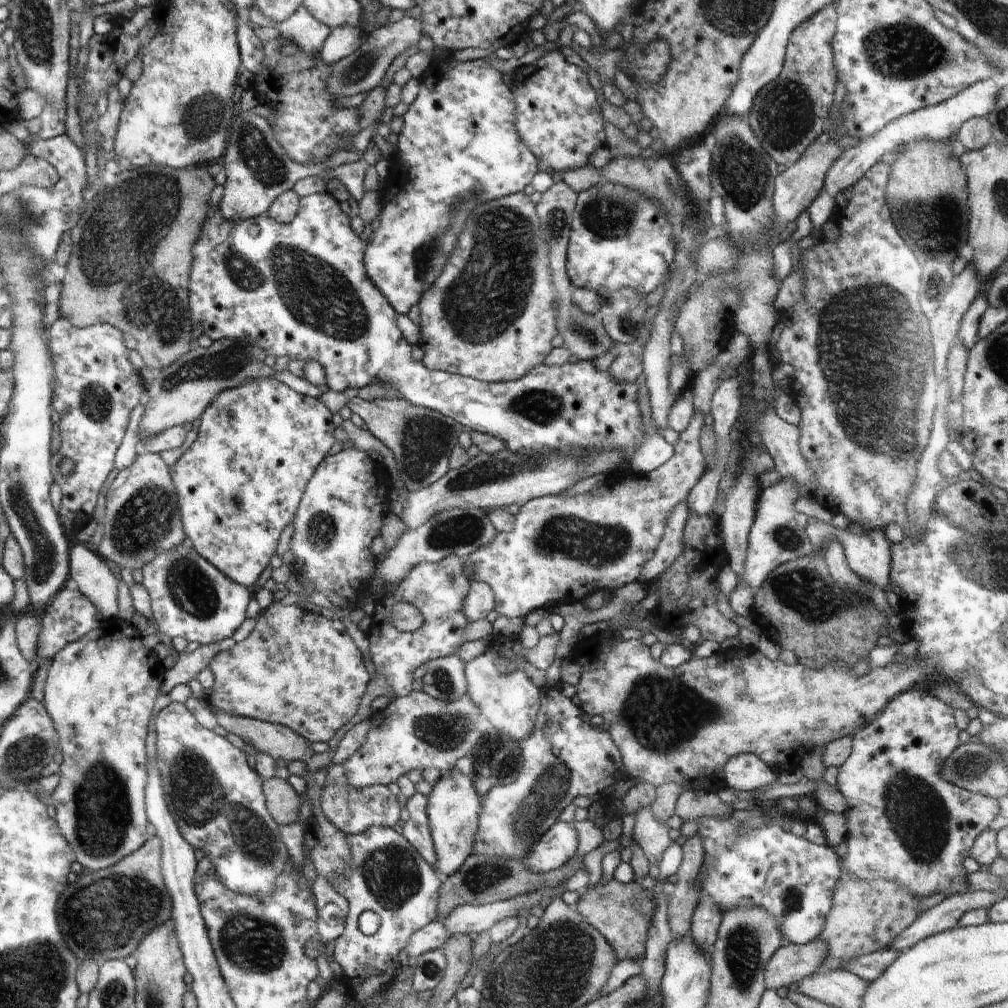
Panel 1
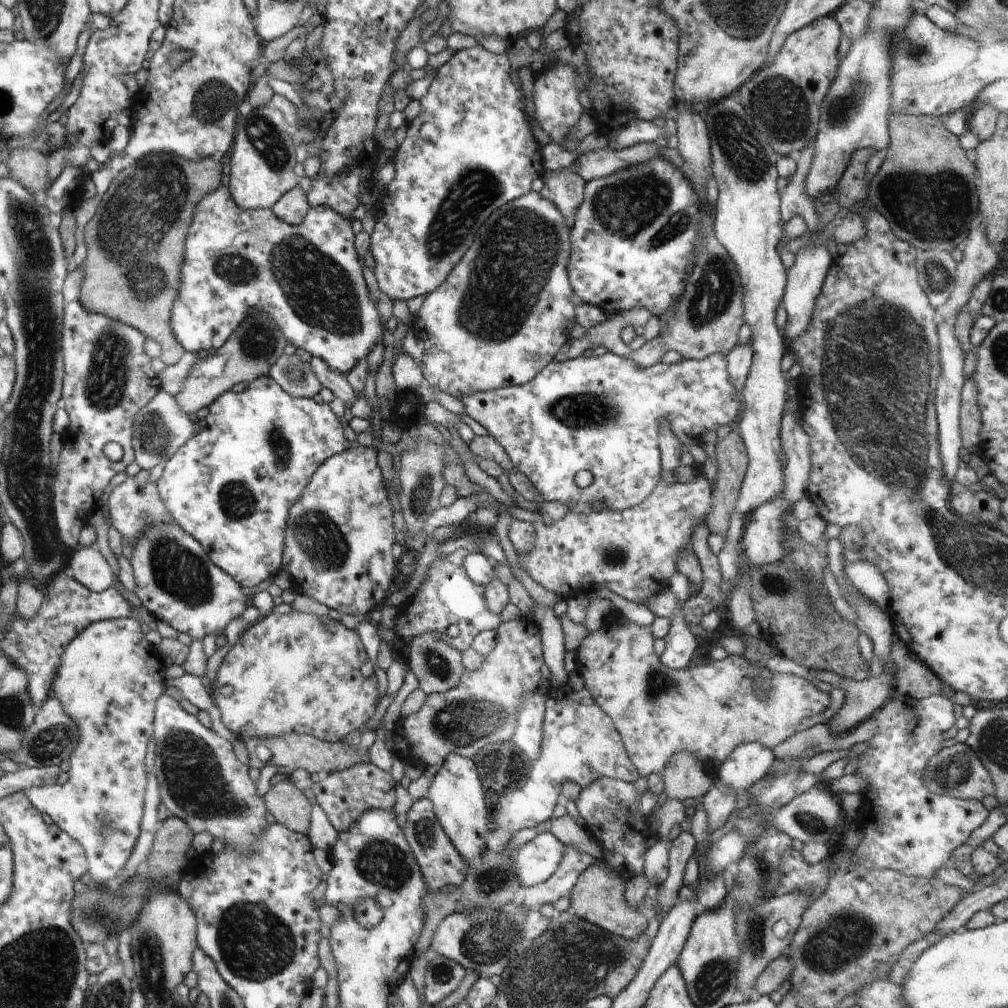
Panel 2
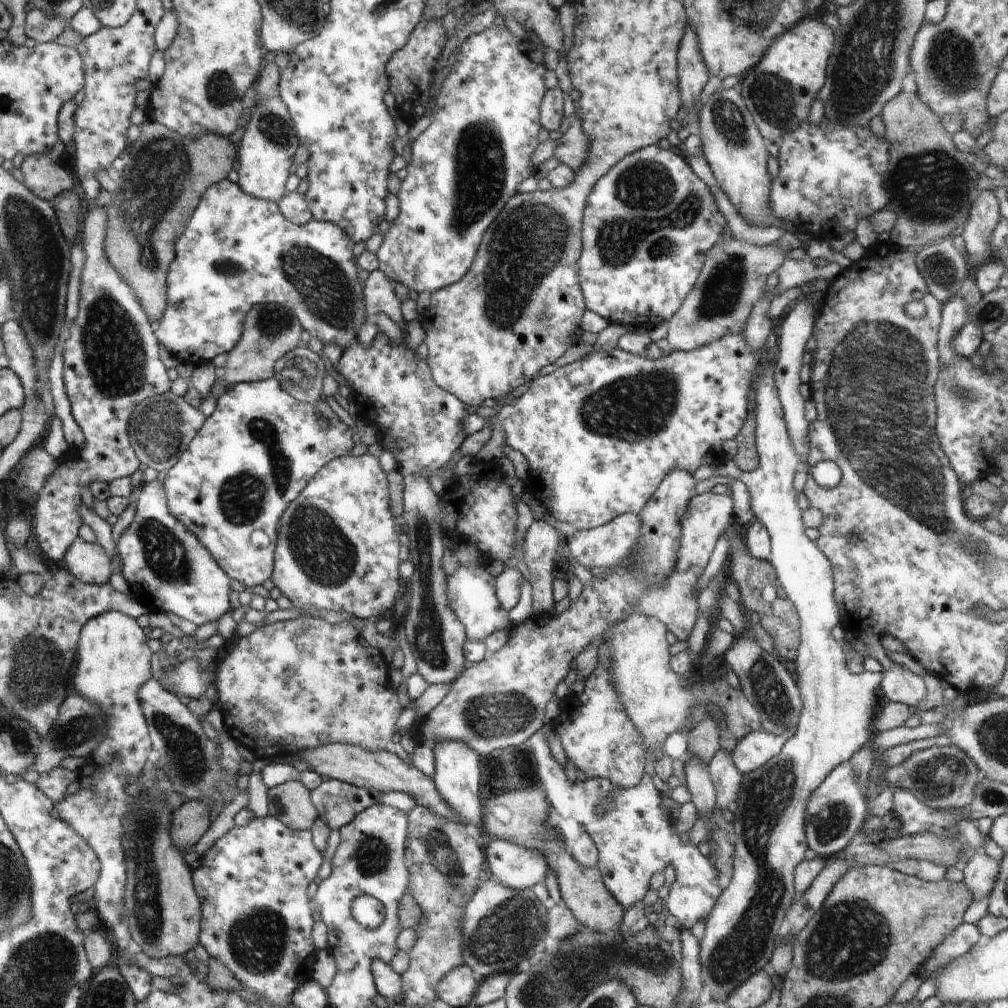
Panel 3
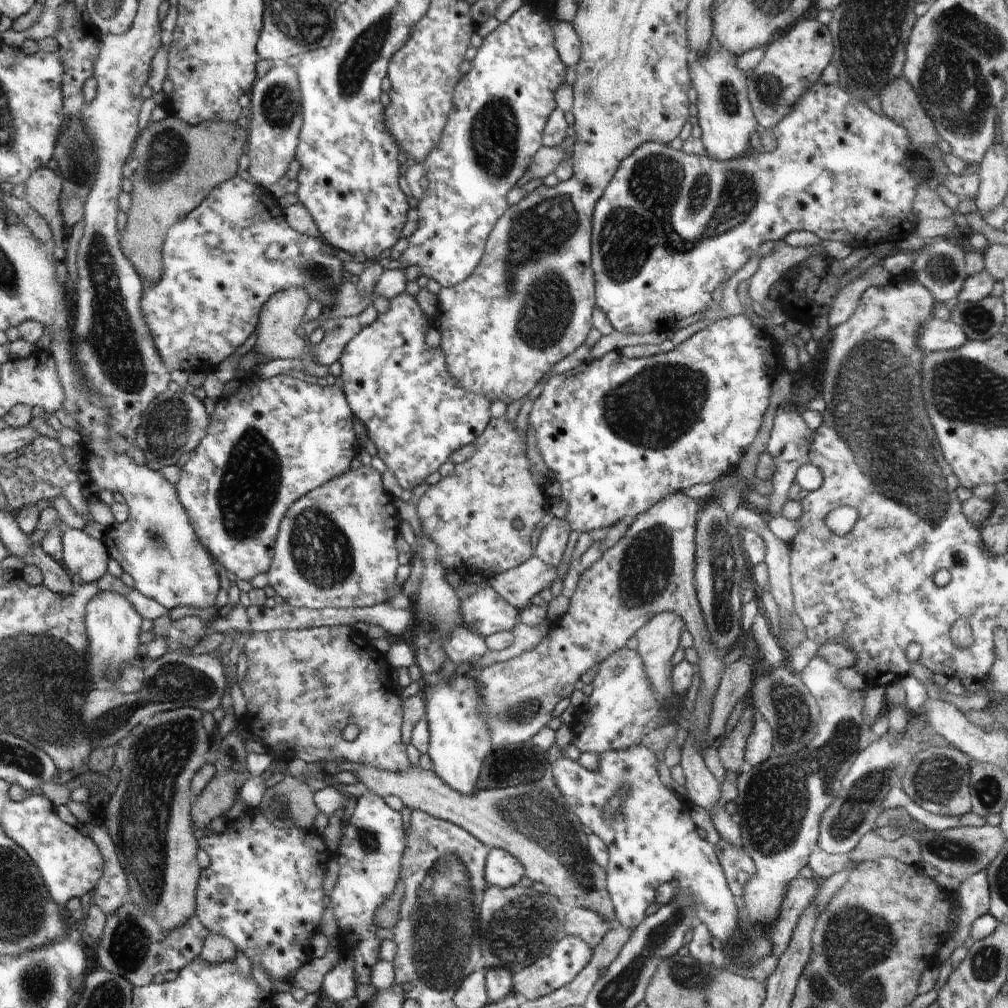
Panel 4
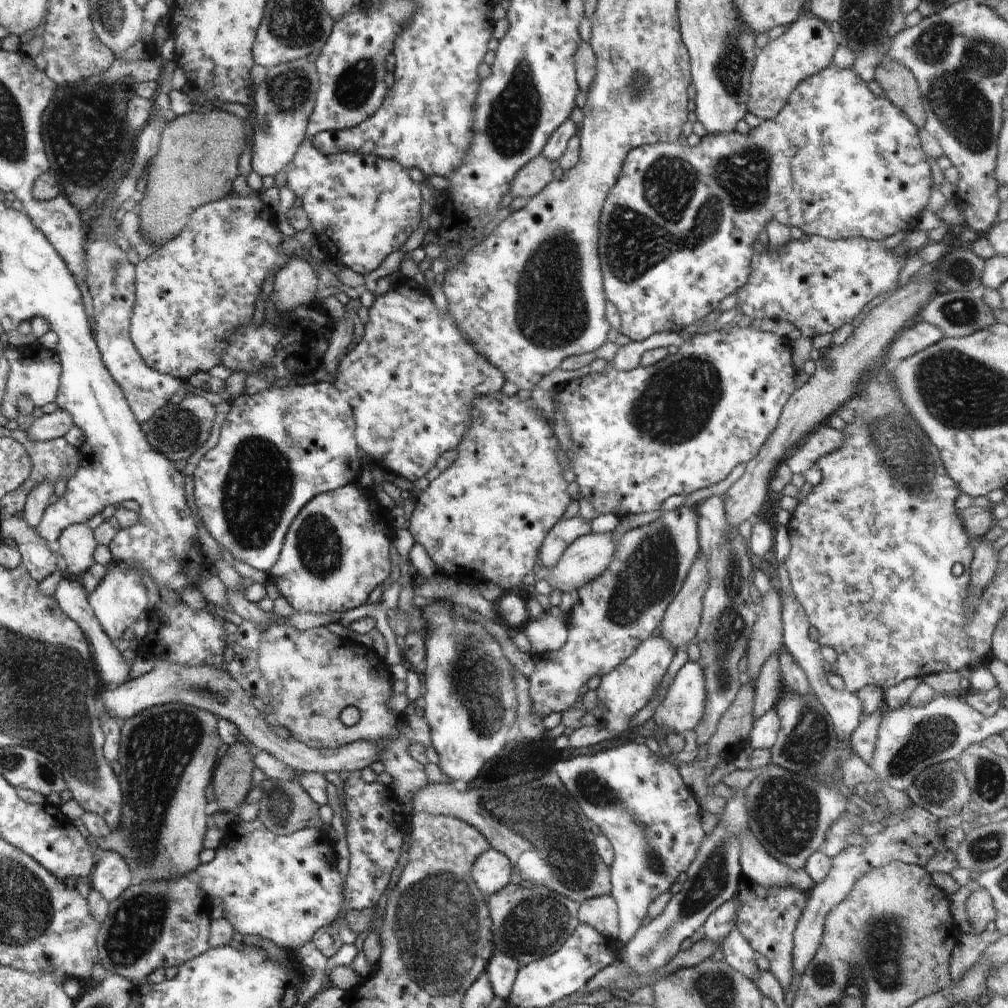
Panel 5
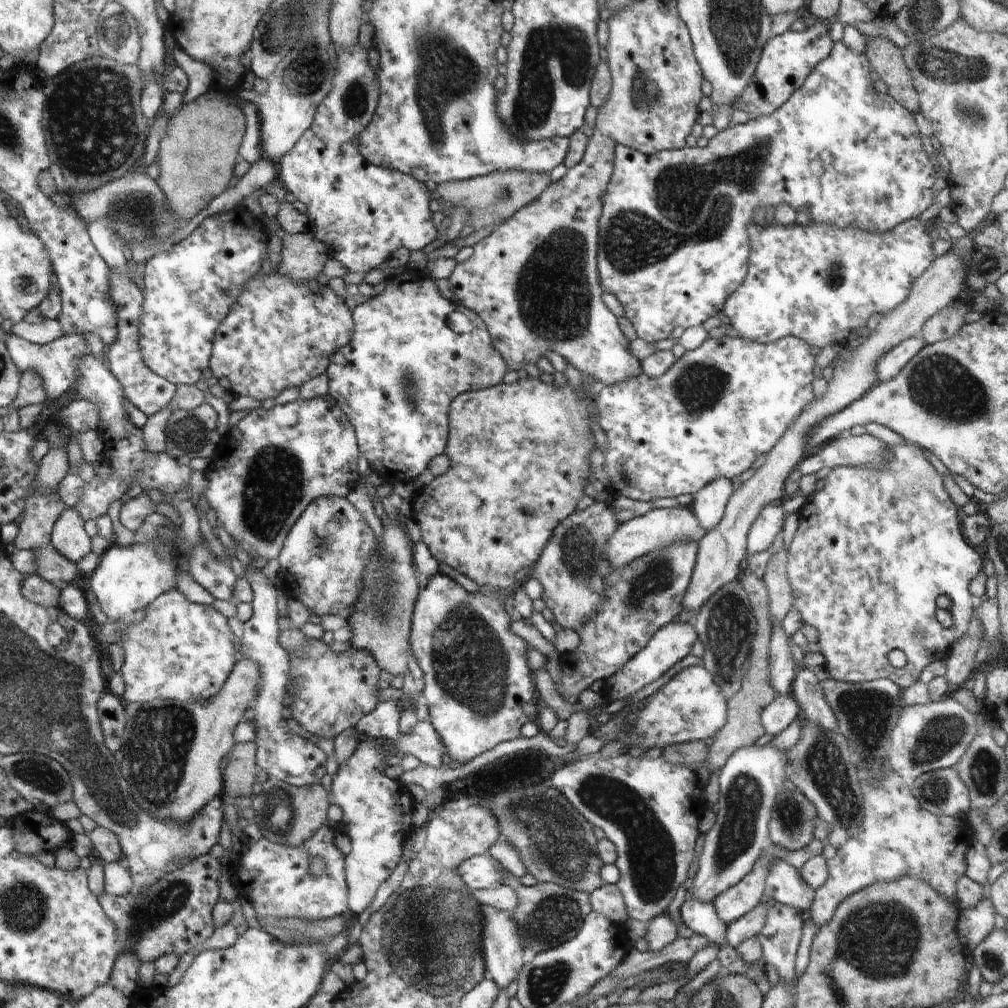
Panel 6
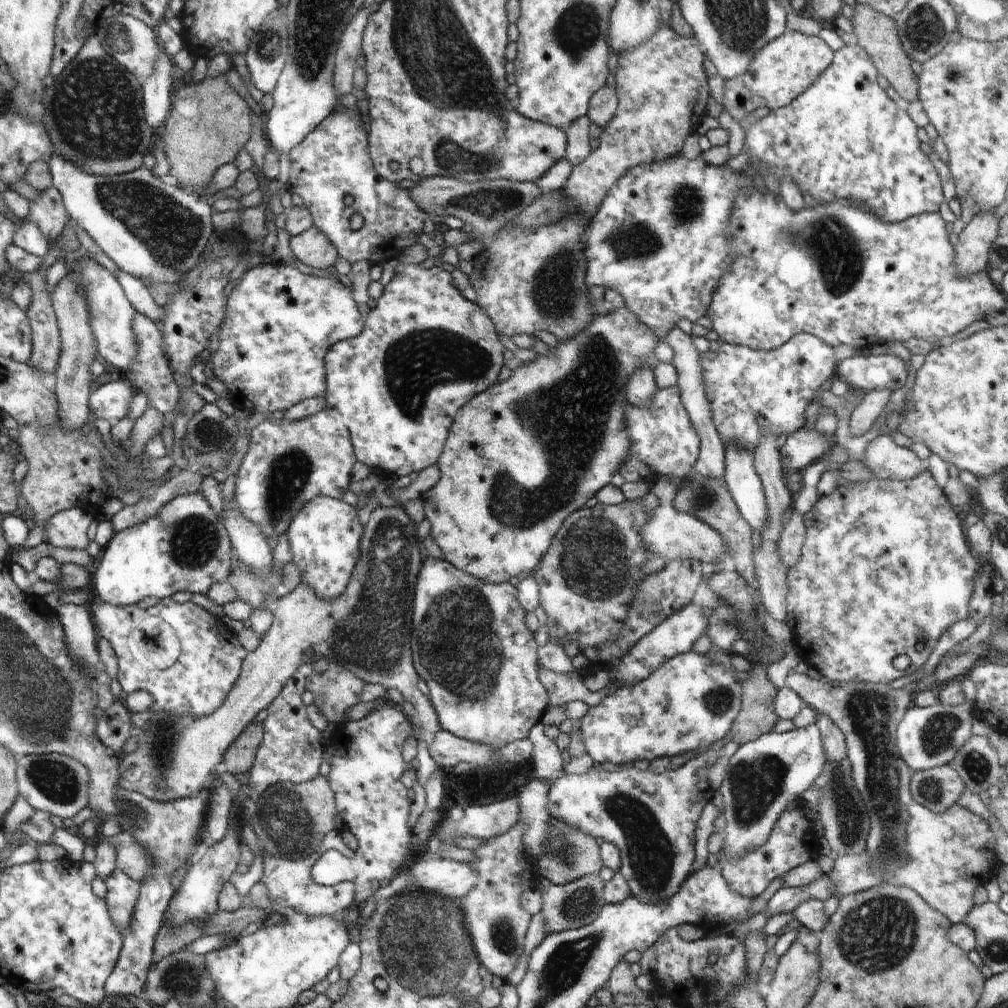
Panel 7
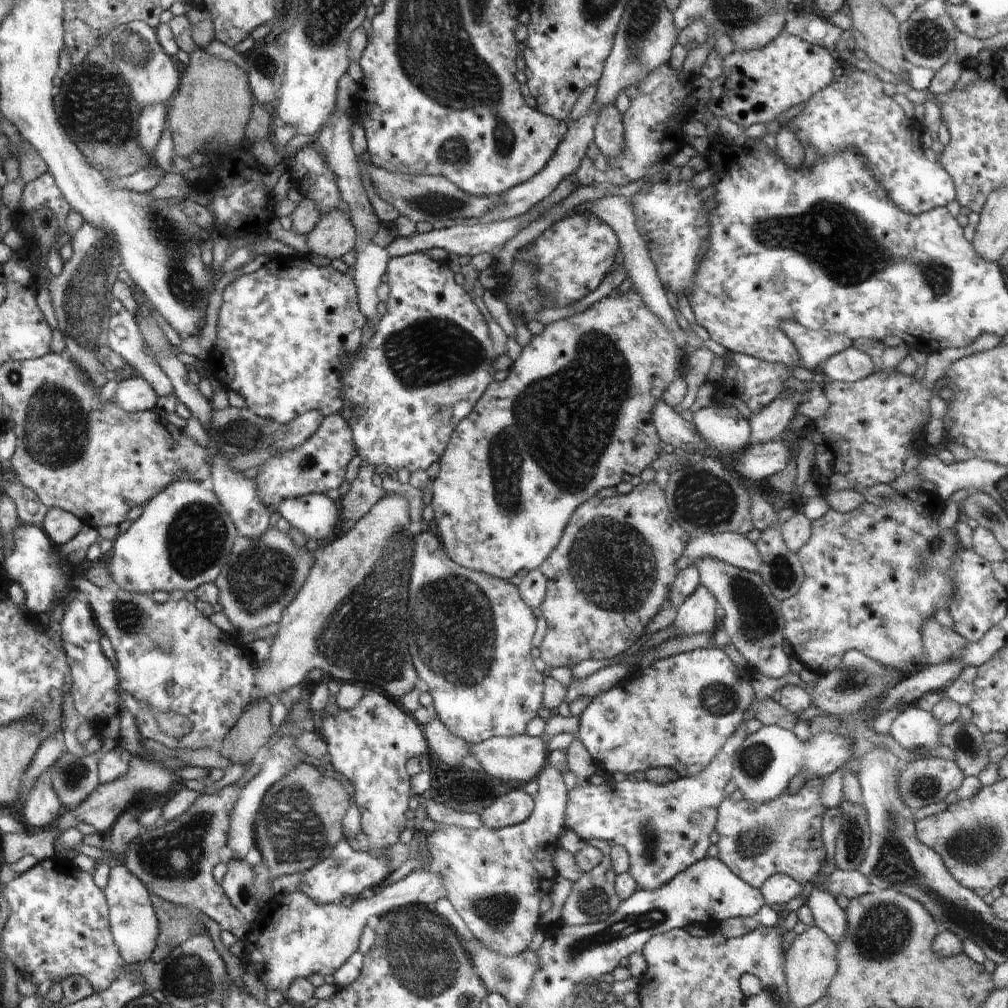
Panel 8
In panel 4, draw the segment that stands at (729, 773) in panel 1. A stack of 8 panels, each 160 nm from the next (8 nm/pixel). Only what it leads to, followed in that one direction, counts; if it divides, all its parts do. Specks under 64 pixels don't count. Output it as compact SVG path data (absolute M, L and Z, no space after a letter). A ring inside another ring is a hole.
M756 714L746 743L746 767L758 766L772 755L773 733L773 728L769 722L761 714Z

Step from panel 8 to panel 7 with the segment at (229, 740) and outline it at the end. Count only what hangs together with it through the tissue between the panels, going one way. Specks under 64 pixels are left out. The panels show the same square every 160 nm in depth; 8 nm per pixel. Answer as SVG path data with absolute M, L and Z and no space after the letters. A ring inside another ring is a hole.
M262 723L250 725L237 740L226 749L225 764L227 771L235 774L248 773L256 762L256 754L263 739Z

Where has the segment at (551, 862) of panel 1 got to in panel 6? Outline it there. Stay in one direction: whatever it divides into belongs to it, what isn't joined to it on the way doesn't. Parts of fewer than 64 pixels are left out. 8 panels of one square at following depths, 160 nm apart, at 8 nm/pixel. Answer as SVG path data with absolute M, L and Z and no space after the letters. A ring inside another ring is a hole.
M485 853L460 862L456 874L466 886L482 890L504 884L507 872L498 860Z

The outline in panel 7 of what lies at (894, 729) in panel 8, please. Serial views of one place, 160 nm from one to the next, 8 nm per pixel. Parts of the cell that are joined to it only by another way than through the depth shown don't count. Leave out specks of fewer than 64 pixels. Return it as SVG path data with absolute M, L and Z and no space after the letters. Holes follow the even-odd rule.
M938 702L929 707L912 705L906 709L897 726L896 751L913 772L946 763L951 764L958 749L972 735L971 728L974 717L974 705L970 702L959 705Z

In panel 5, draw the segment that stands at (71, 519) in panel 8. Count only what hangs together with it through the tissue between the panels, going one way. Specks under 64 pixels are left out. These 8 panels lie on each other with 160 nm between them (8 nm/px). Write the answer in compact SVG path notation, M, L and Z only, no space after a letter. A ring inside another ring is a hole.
M74 523L61 533L55 550L66 563L67 574L72 577L92 566L92 554L97 545L93 530L86 523Z

